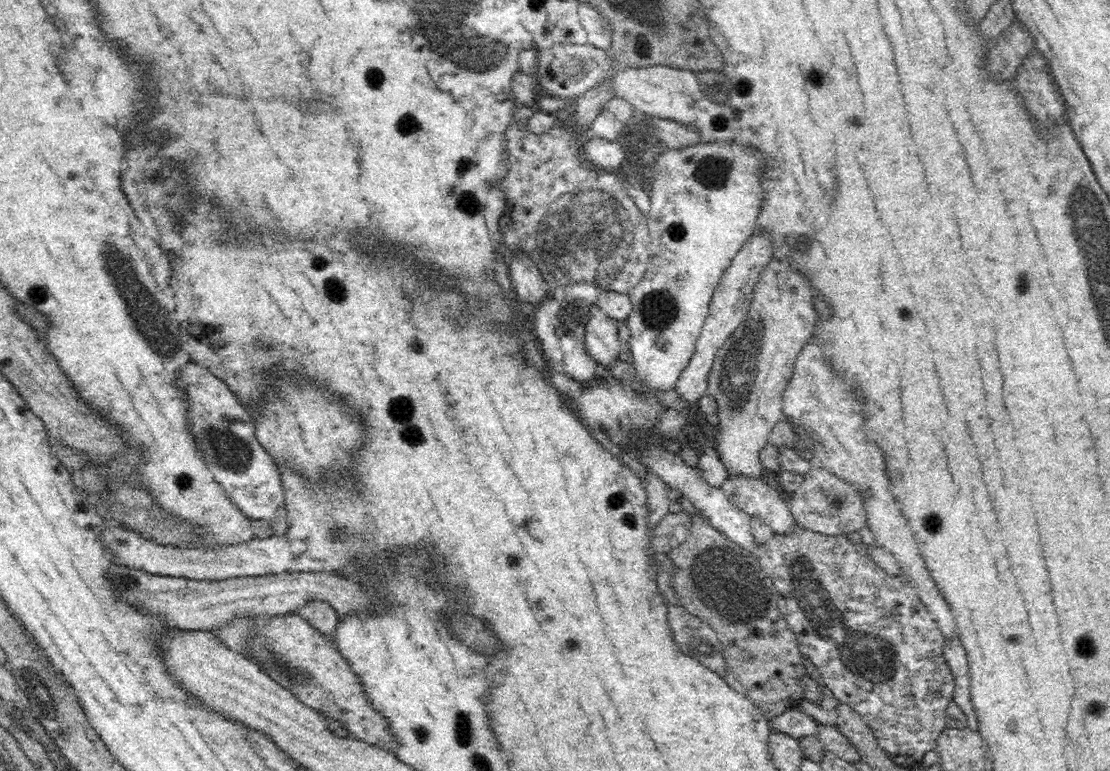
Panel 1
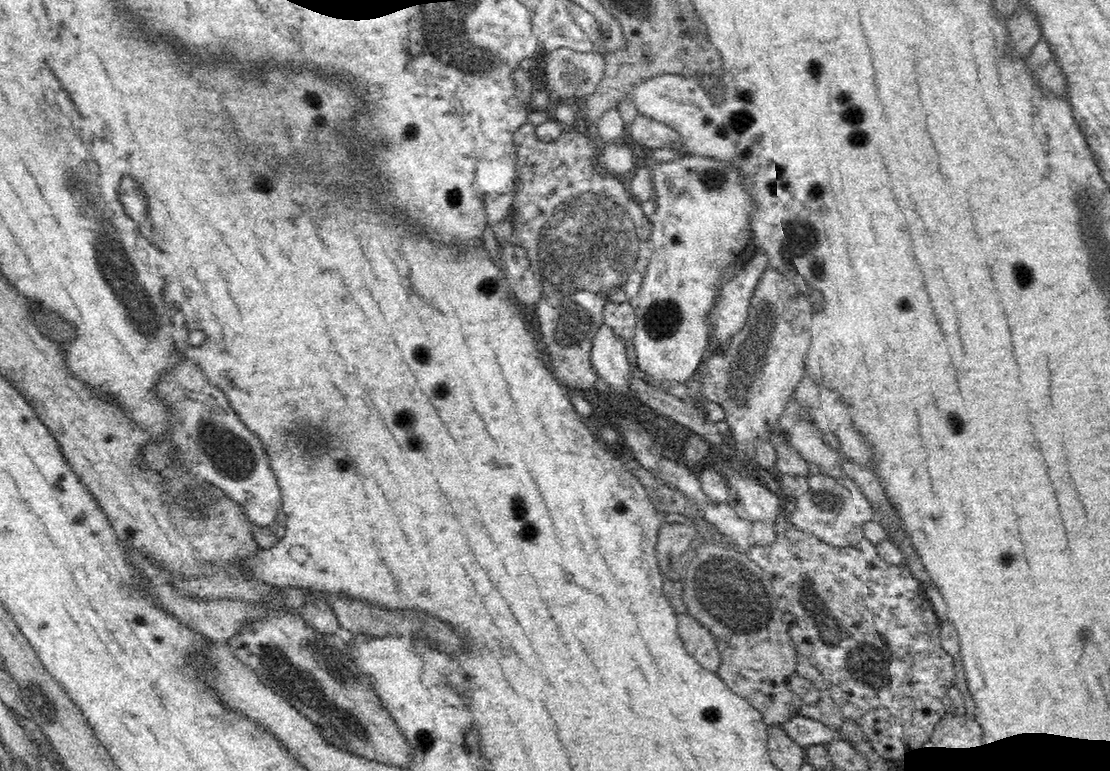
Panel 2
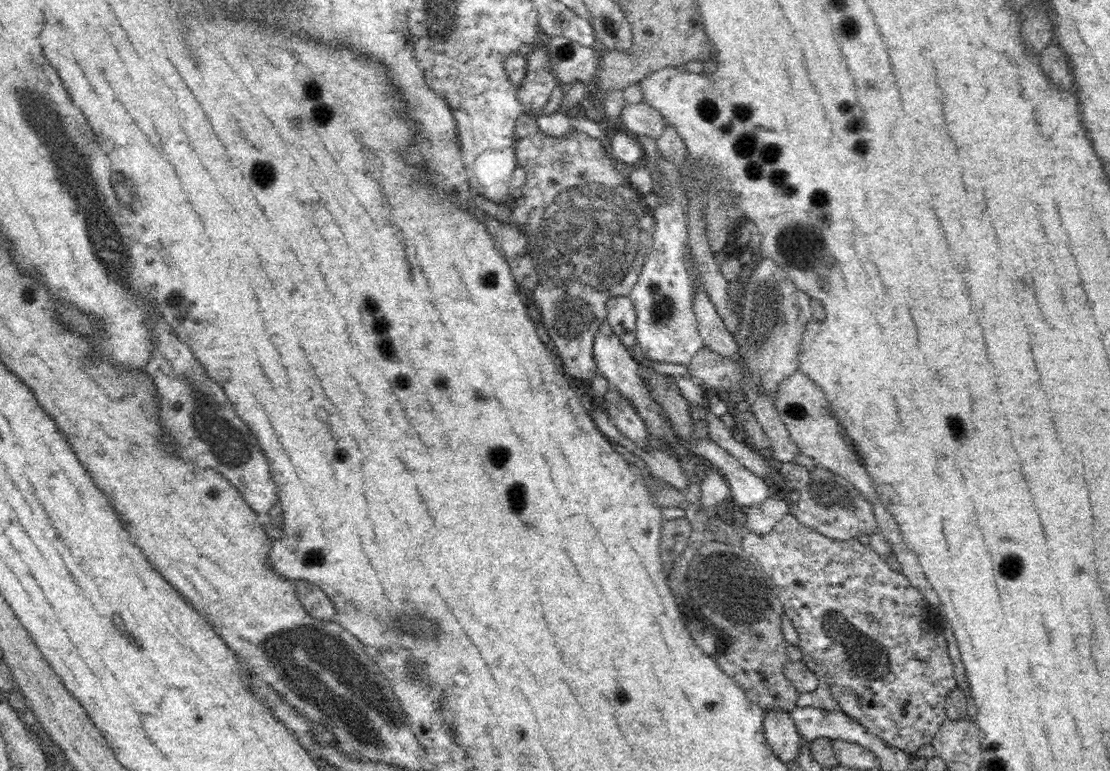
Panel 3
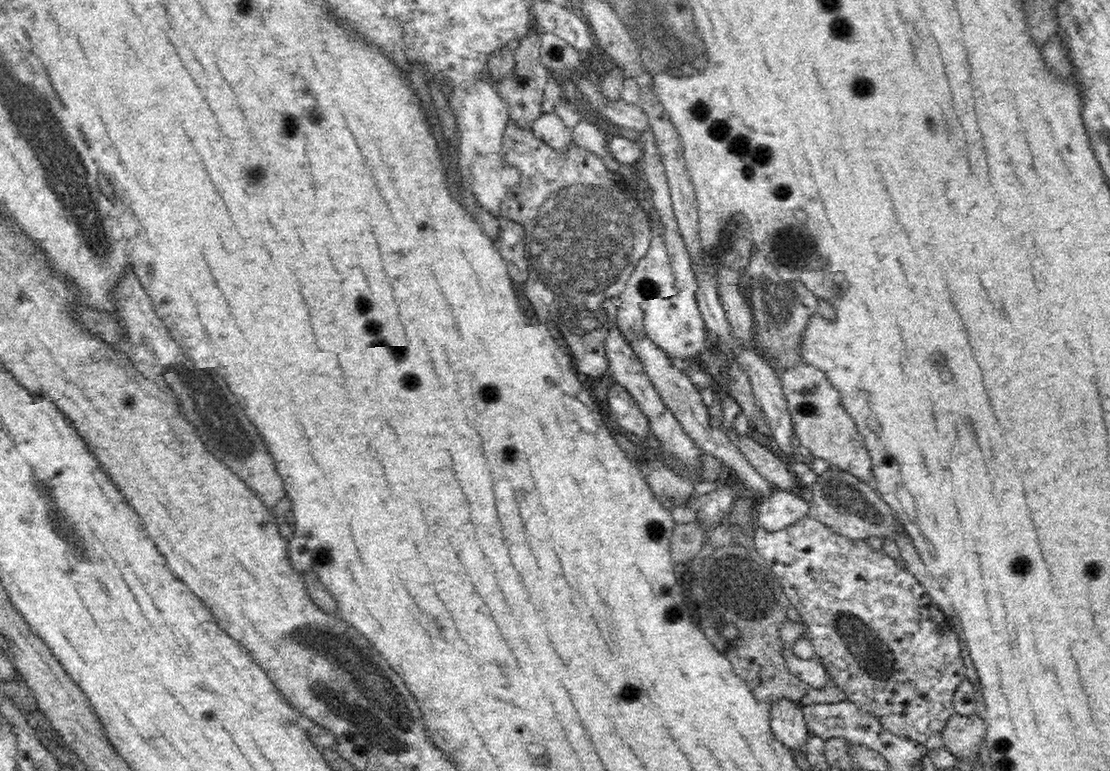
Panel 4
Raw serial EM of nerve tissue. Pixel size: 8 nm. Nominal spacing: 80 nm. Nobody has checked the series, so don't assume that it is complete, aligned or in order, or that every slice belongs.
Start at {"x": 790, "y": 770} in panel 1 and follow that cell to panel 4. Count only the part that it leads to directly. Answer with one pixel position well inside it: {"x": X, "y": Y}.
{"x": 788, "y": 723}

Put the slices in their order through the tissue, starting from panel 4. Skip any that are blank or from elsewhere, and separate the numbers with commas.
4, 3, 2, 1

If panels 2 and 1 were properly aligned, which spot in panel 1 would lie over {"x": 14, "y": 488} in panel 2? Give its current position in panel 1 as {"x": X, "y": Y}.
{"x": 12, "y": 480}

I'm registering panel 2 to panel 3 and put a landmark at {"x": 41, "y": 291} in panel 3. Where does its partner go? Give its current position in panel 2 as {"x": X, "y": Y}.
{"x": 43, "y": 299}

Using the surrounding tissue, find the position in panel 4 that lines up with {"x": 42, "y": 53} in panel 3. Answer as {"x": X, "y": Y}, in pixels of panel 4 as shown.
{"x": 34, "y": 54}

